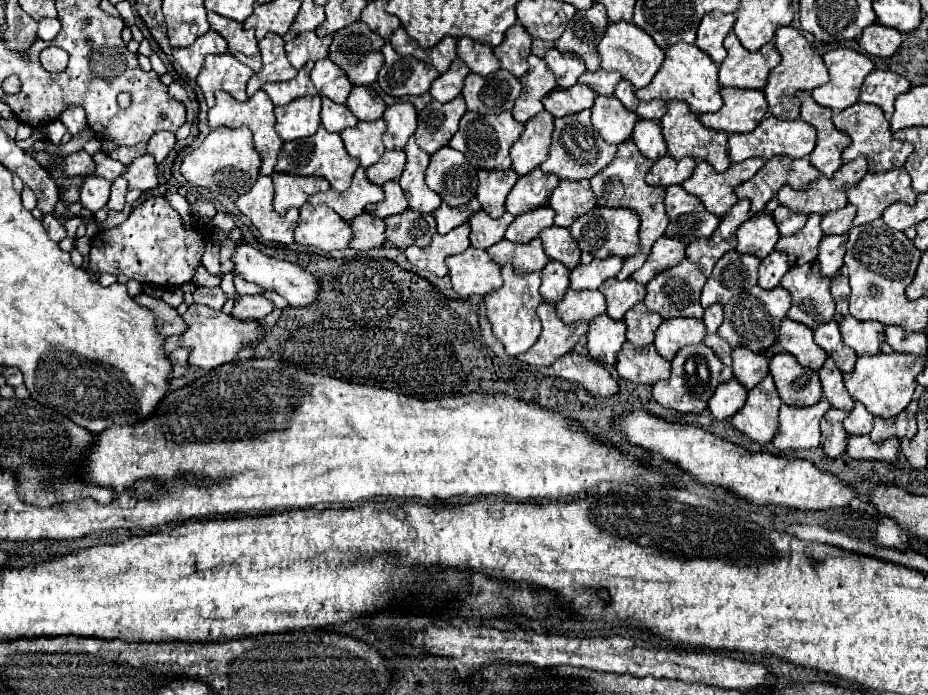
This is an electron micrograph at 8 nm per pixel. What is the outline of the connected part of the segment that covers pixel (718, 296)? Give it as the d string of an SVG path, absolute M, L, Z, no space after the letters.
M735 250L727 252L713 268L707 284L701 292L701 306L709 308L711 304L727 304L733 296L749 290L757 284L757 266L759 258L749 254L739 254Z

